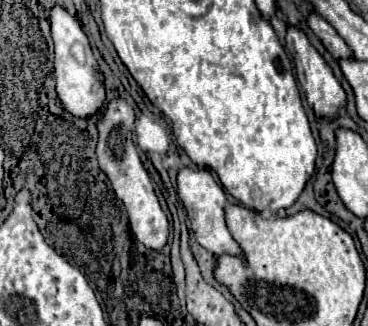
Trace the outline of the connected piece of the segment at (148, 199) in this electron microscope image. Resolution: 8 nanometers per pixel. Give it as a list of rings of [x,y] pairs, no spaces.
[[[124,100],[110,102],[102,120],[98,122],[100,140],[98,140],[98,146],[96,146],[96,156],[98,156],[100,168],[104,170],[108,180],[112,182],[116,196],[124,202],[124,206],[128,210],[130,228],[132,228],[134,236],[138,236],[138,240],[146,248],[162,250],[168,244],[170,224],[168,224],[168,218],[166,218],[166,214],[164,214],[164,210],[158,202],[152,180],[150,180],[146,168],[140,162],[136,144],[132,140],[132,130],[134,130],[134,110],[132,110],[132,106]]]

